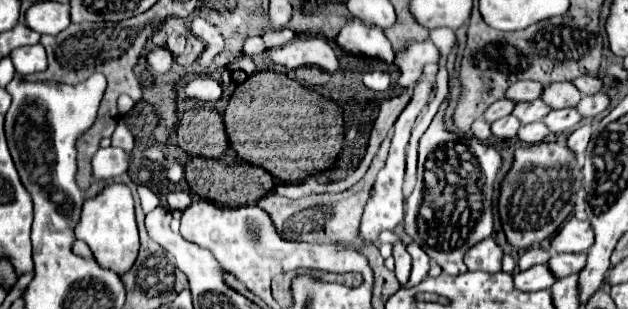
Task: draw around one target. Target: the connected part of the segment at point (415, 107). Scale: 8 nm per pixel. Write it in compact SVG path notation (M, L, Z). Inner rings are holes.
M422 78L416 84L416 88L414 88L414 94L412 94L408 106L402 110L402 114L398 116L398 120L394 124L394 132L392 132L392 138L390 138L390 152L388 152L388 158L386 158L386 164L378 172L376 182L372 186L372 196L368 198L366 208L364 208L364 216L362 216L362 224L360 224L360 236L364 240L376 242L378 234L382 230L392 230L392 228L396 228L402 222L402 180L404 180L404 166L406 166L404 164L404 150L406 150L406 144L410 140L410 132L412 132L414 120L418 118L418 114L422 112L422 108L430 100L430 92L432 92L432 82Z

